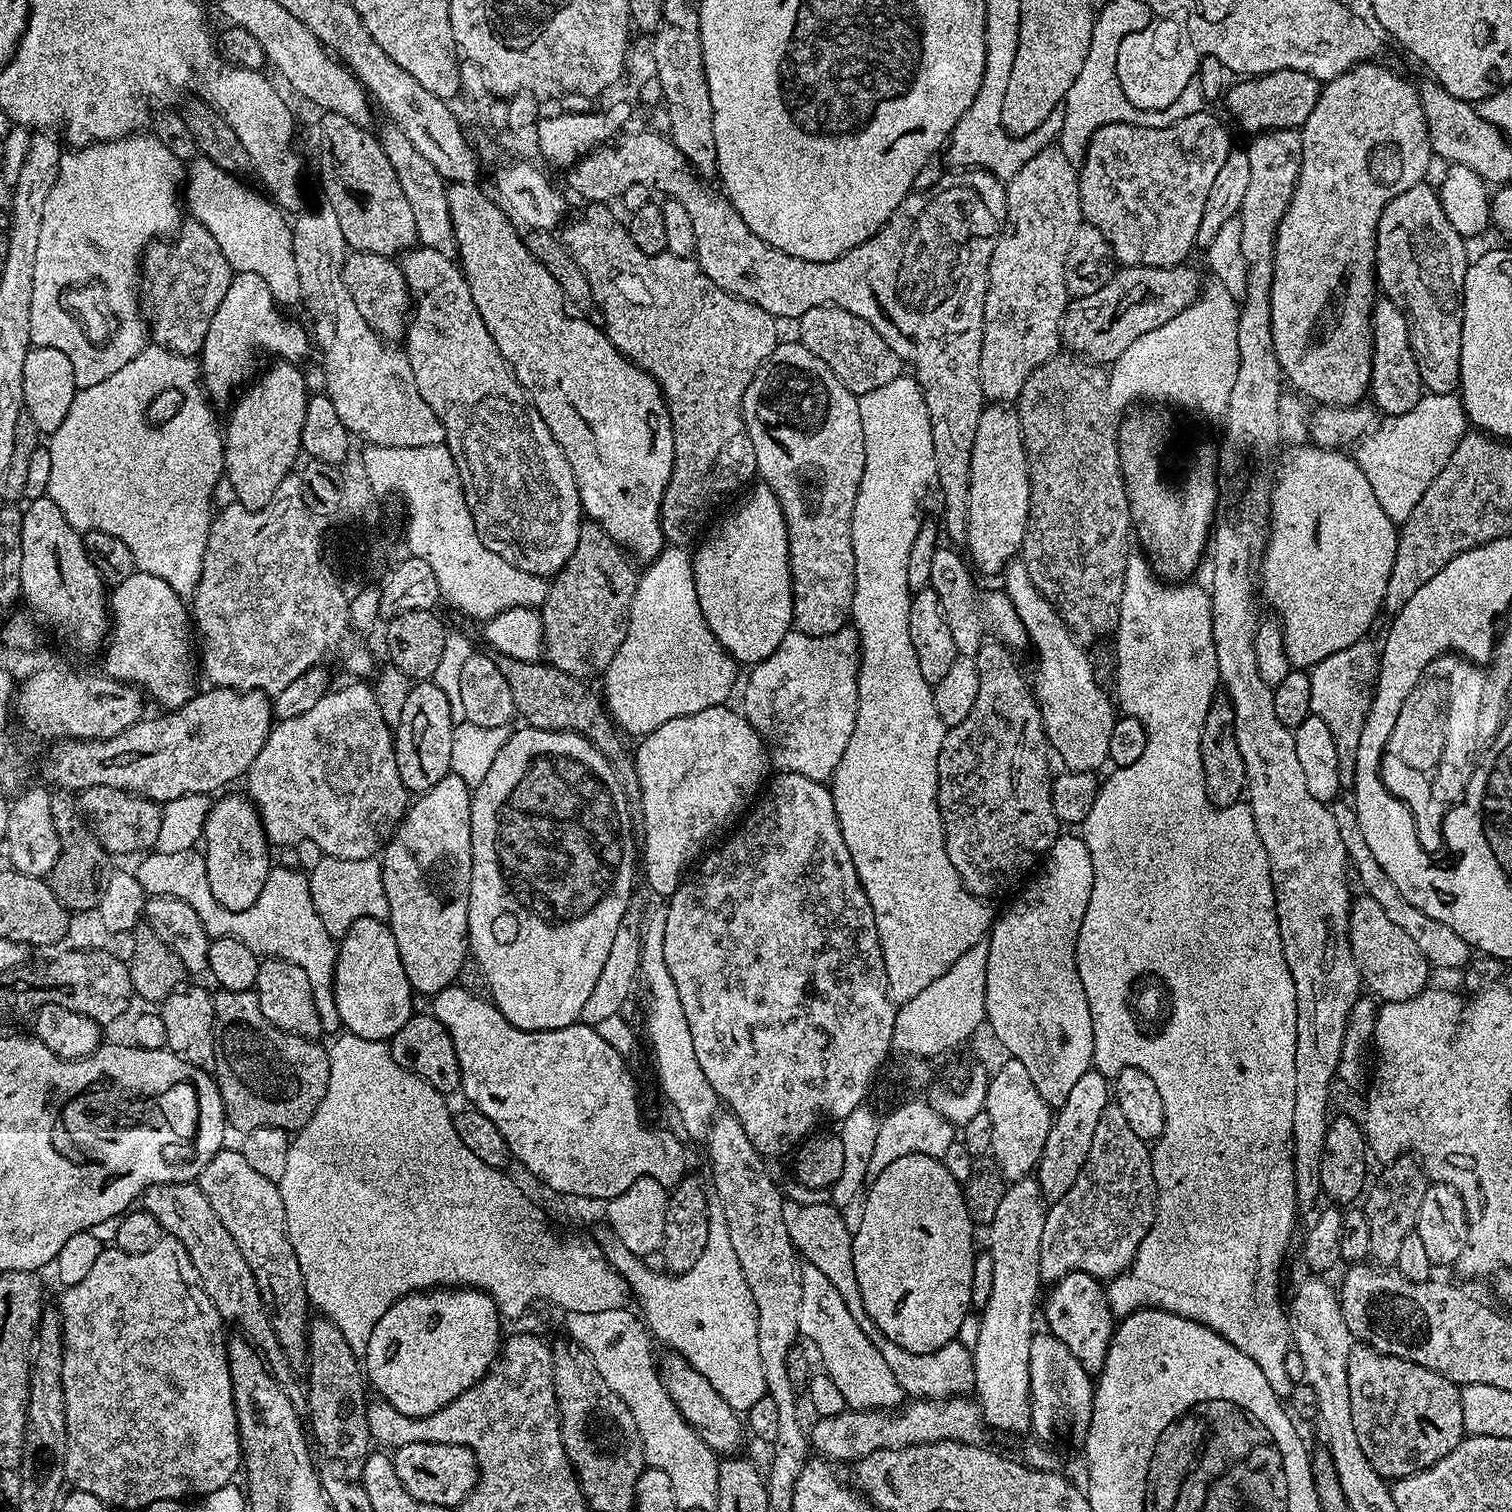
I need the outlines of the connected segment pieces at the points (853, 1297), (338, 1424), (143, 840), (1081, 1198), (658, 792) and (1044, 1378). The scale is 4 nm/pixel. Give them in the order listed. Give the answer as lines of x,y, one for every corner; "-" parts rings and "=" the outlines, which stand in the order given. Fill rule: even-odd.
789,1199
782,1206
782,1222
786,1222
786,1234
790,1238
792,1247
807,1263
813,1264
834,1282
834,1290
842,1294
842,1302
846,1302
846,1310
850,1310
854,1322
858,1322
858,1330
878,1346
878,1354
890,1366
894,1378
898,1378
898,1386
903,1390
905,1397
918,1400
931,1400
933,1402
948,1400
952,1396
965,1395
973,1389
972,1354
967,1347
963,1348
960,1342
953,1342
942,1346
933,1352
911,1352
902,1350
866,1314
862,1294
858,1290
858,1280
854,1274
852,1261
853,1229
848,1228
844,1216
832,1204
799,1204
796,1200
=
316,1318
308,1326
308,1384
306,1383
306,1409
312,1419
310,1434
321,1450
336,1464
344,1467
343,1475
356,1482
360,1479
360,1470
370,1455
373,1438
368,1433
366,1422
366,1376
362,1364
352,1353
346,1338
338,1326
327,1318
=
98,786
83,789
79,793
78,807
86,817
91,832
104,847
104,851
113,857
132,856
135,852
144,854
155,849
158,842
158,826
162,826
162,808
157,801
148,800
144,796
134,796
130,792
114,790
108,786
=
1110,1102
1106,1106
1106,1110
1102,1110
1102,1118
1098,1118
1098,1126
1094,1126
1094,1140
1090,1142
1090,1152
1078,1174
1078,1178
1074,1182
1074,1186
1070,1186
1070,1190
1059,1193
1053,1200
1056,1201
1053,1204
1051,1201
1042,1226
1042,1246
1040,1247
1041,1281
1055,1282
1071,1272
1085,1272
1101,1282
1107,1282
1112,1277
1118,1276
1121,1272
1126,1272
1132,1267
1132,1259
1136,1257
1136,1251
1142,1242
1142,1238
1146,1238
1146,1234
1152,1229
1153,1222
1156,1221
1156,1183
1152,1173
1152,1157
1149,1145
1140,1140
1138,1134
1134,1134
1134,1130
1130,1130
1130,1125
1126,1123
1126,1118
1122,1118
1122,1110
1118,1110
1116,1103
=
719,704
706,710
698,710
698,714
670,718
670,722
662,722
658,730
643,737
637,743
640,745
637,746
636,752
634,750
637,778
640,783
638,812
640,816
644,815
642,876
643,879
644,876
648,879
651,891
655,895
670,897
676,893
682,883
682,877
693,867
697,857
705,851
704,843
715,832
722,831
727,824
735,825
749,811
753,801
761,795
769,779
770,757
763,740
743,714
728,707
=
1050,1334
1033,1335
1030,1346
1030,1386
1032,1387
1032,1427
1033,1433
1048,1436
1056,1428
1060,1416
1068,1423
1076,1442
1083,1442
1088,1433
1092,1417
1093,1385
1089,1373
1062,1342
1058,1342
-
1089,1380
1089,1384
1088,1384

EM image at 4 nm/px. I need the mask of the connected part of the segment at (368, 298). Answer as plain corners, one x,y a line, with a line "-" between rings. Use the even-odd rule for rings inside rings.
349,251
344,258
342,282
358,306
358,314
376,331
385,342
396,342
406,332
406,321
410,316
410,297
408,284
404,281
401,265
395,259
369,252

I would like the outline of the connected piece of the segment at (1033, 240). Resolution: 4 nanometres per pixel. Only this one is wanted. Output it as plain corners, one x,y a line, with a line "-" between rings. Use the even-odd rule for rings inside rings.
1049,146
1044,148
1038,154
1034,154
1034,158
1030,158
1030,162
1026,162
1026,166
1022,166
1022,170
1018,170
1018,174
1014,174
1012,179
1007,181
1006,191
1008,194
1008,214
1002,221
1002,227
999,236
996,237
992,245
992,256
988,259
988,267
986,269
986,277
988,276
988,289
984,292
984,325
980,328
980,360
975,361
976,377
980,380
980,394
985,401
988,402
1015,402
1020,398
1022,386
1026,386
1026,378
1030,378
1030,374
1038,366
1042,366
1047,360
1053,359
1052,352
1061,345
1060,338
1060,319
1064,317
1064,310
1070,303
1070,297
1067,288
1064,285
1064,277
1066,273
1066,265
1064,259
1070,256
1068,247
1068,235
1071,232
1070,207
1068,208
1068,200
1075,201
1076,181
1078,179
1077,169
1072,168
1073,161
1067,152
1063,152
1059,146

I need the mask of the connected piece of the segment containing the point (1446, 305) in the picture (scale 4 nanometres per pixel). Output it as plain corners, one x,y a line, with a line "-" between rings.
1421,182
1413,186
1410,190
1406,190
1402,194
1398,194
1388,205
1382,210
1382,214
1378,218
1378,226
1376,227
1376,278
1378,288
1387,299
1393,300
1395,304
1402,309
1408,318
1408,331
1410,333
1410,344
1416,354
1416,365
1420,371
1420,378
1429,393
1433,392
1451,392
1455,393
1458,388
1460,379
1460,313
1458,311
1458,296
1452,293
1452,264
1448,261
1448,248
1444,245
1444,240
1440,237
1440,232
1436,229
1436,224
1443,225
1445,223
1444,212
1440,209
1440,199
1437,191
1428,185
1428,182

